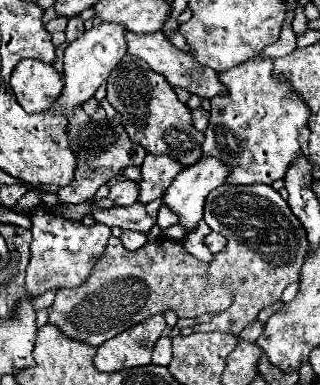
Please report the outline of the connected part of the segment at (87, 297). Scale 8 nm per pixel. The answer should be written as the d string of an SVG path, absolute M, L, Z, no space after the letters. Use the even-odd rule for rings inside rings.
M111 236L107 240L105 254L93 266L89 280L85 280L77 288L61 288L57 292L55 302L49 308L49 322L59 326L67 336L75 340L87 342L91 346L101 346L103 342L107 342L107 338L121 334L129 326L135 326L157 312L175 310L179 318L197 318L207 312L223 312L229 306L231 306L231 290L227 286L209 286L207 284L207 262L201 262L195 256L191 256L179 240L159 236L157 240L147 242L139 250L129 252L123 248L119 238Z

